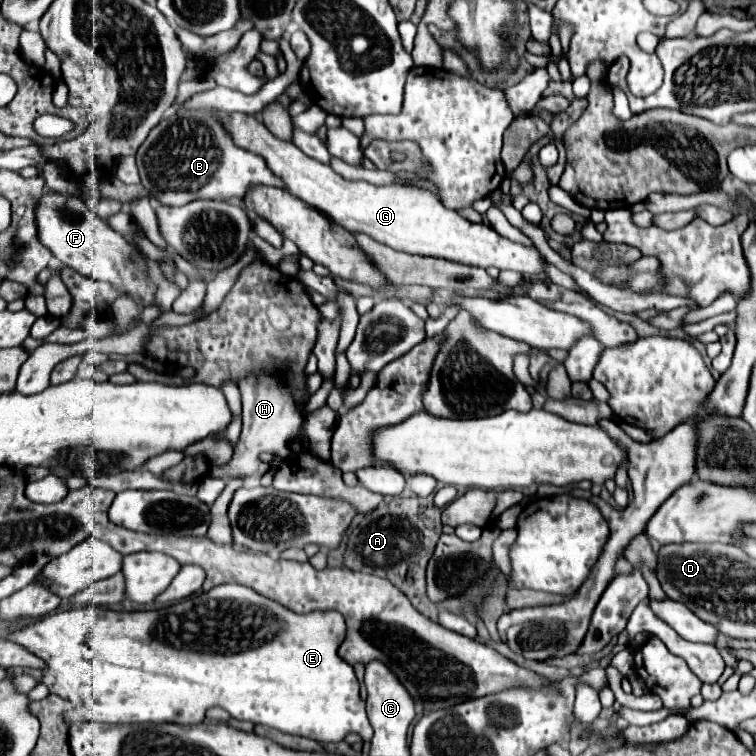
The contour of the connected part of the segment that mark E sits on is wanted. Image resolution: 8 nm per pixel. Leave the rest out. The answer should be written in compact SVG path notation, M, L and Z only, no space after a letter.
M222 584L222 586L216 586L208 592L192 594L190 598L176 602L168 608L148 610L148 612L116 612L116 610L106 610L100 606L72 608L72 610L44 616L30 626L22 626L22 628L6 634L6 640L26 648L28 652L32 652L34 656L38 656L46 662L47 668L43 670L42 682L49 688L50 693L59 695L59 681L68 681L70 686L74 686L76 693L80 694L82 706L76 710L70 710L66 714L68 722L78 722L84 718L84 720L98 720L98 722L108 722L108 724L124 724L124 722L126 724L134 724L134 722L198 724L204 720L204 712L210 706L222 706L236 720L250 720L254 724L264 724L264 726L276 728L286 734L312 738L322 744L340 742L348 734L358 734L362 740L368 742L368 738L372 738L372 728L370 728L366 712L364 712L364 702L360 698L360 684L354 678L354 668L338 656L338 644L342 644L344 638L346 638L346 624L342 620L342 614L338 614L334 610L332 612L296 614L296 612L288 610L286 606L282 606L270 598L264 598L258 592L254 592L252 588L240 586L240 584Z

